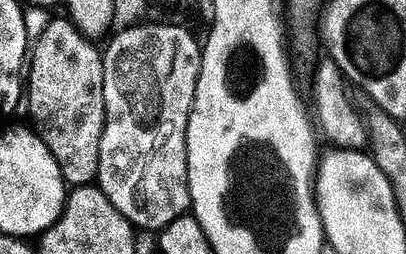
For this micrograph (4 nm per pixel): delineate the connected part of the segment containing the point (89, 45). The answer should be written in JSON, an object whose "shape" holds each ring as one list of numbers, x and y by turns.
{"shape":[[63,16,64,18,56,18,44,31,40,34,40,39,35,39,34,45,30,50,30,65,26,70,26,110,28,106,28,114,32,117,31,125,37,134,40,135,50,150,54,159,57,160,58,166,61,168,61,174,64,177,69,187,75,188,77,186,91,186,96,182,98,176,98,156,100,155,100,145,102,144,102,132,106,128,106,92,104,85,106,84,106,76,104,75,104,55,101,47,97,45,91,38,87,38,84,33,77,28,76,23,72,21,71,17]]}

